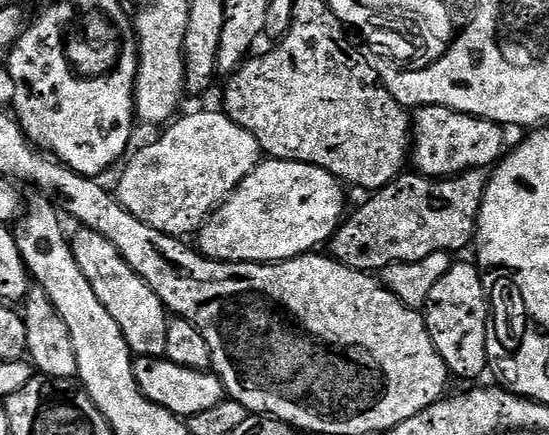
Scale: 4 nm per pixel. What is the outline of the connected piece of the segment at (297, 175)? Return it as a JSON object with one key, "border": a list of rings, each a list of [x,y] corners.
{"border":[[[265,159],[200,225],[198,251],[209,260],[234,264],[279,264],[281,260],[309,255],[319,249],[319,244],[327,245],[345,219],[344,191],[345,185],[317,164]]]}

